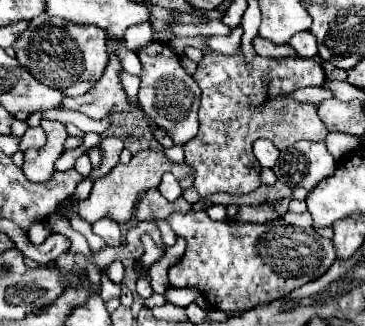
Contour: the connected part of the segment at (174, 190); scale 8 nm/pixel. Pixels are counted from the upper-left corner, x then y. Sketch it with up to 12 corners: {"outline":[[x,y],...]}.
{"outline":[[165,174],[159,192],[169,200],[181,196],[181,186],[173,174]]}

